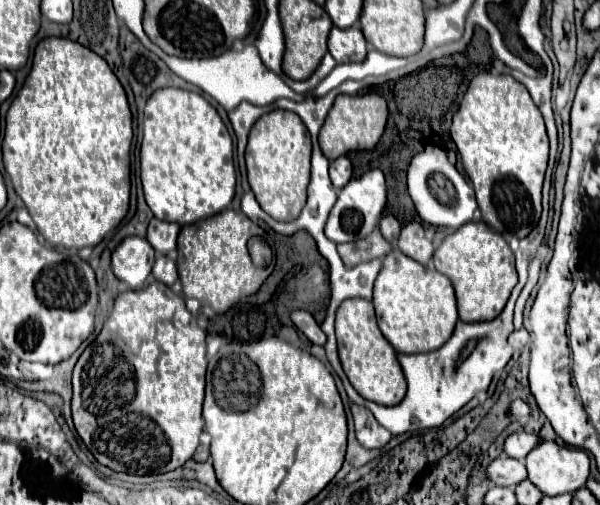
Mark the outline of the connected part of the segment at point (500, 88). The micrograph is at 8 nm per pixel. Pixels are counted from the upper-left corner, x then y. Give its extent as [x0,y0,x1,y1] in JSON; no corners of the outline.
[451,72,549,240]

